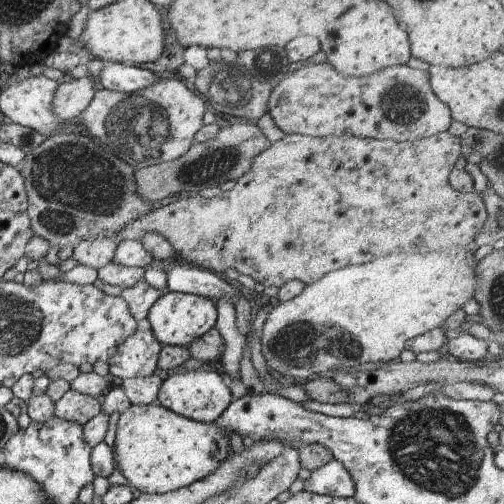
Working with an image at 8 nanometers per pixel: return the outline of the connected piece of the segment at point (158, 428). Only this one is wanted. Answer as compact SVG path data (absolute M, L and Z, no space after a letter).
M157 402L130 405L119 416L113 457L118 470L142 493L168 493L187 486L218 470L232 456L230 435L214 423L180 416Z

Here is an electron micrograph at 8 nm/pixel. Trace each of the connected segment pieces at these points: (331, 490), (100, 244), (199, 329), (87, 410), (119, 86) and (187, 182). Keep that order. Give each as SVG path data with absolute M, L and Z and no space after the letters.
M334 458L311 473L310 478L304 481L304 488L308 492L346 498L356 494L352 475L342 466L341 462Z
M111 238L83 240L73 247L72 259L80 266L98 270L112 261L117 243L118 239Z
M165 290L165 293L152 304L146 318L146 324L163 346L189 346L214 327L216 321L217 303L212 302L210 298L170 290Z
M70 389L60 400L55 401L54 412L62 420L84 426L101 412L101 400Z
M103 61L103 64L98 77L100 84L119 93L140 92L164 76L130 64L114 64L112 61Z
M238 119L237 123L229 122L227 126L221 127L214 140L202 144L195 142L180 158L135 170L136 192L144 202L153 203L155 200L158 202L168 198L172 194L189 192L190 195L196 195L200 190L211 185L218 186L228 180L238 180L248 172L256 156L264 152L270 144L271 142L266 139L257 123L246 119Z

